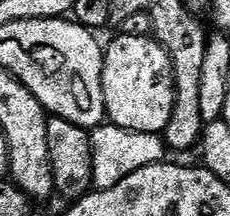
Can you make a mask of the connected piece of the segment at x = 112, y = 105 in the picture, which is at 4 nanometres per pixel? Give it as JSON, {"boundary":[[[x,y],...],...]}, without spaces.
{"boundary":[[[120,34],[108,47],[105,45],[98,66],[98,94],[104,97],[107,121],[134,133],[163,132],[171,116],[171,105],[167,97],[160,98],[160,93],[164,85],[169,85],[169,70],[168,57],[151,37]]]}

